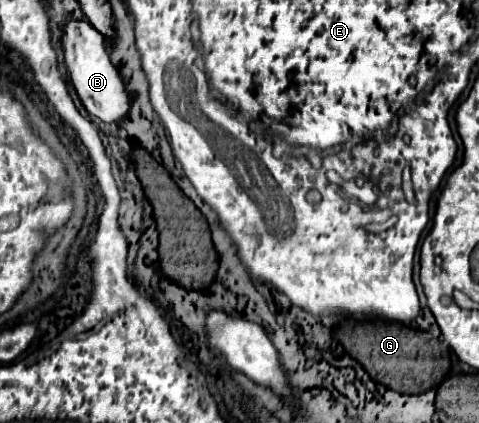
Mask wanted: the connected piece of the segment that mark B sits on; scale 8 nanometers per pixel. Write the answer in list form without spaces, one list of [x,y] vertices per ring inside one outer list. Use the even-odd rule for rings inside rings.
[[[70,17],[68,23],[62,27],[62,51],[70,83],[74,85],[84,109],[108,123],[124,117],[128,113],[128,93],[124,91],[118,71],[110,63],[110,57],[104,49],[104,37],[94,27],[90,27],[88,21]]]

